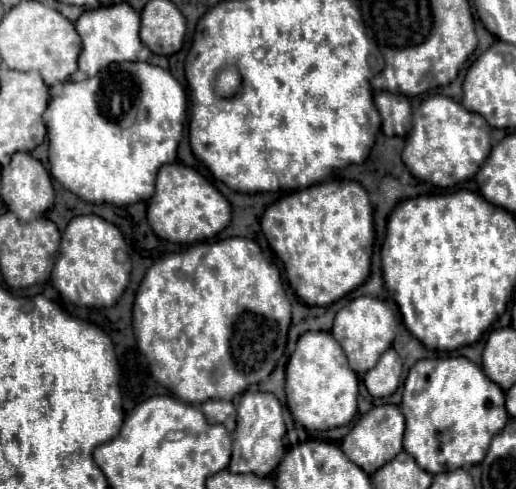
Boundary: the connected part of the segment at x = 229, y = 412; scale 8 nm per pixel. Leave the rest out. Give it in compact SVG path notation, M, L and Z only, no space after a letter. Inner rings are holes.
M206 401L200 405L202 413L206 415L208 423L222 423L226 425L228 431L234 431L234 423L236 423L236 409L232 405L232 401Z

